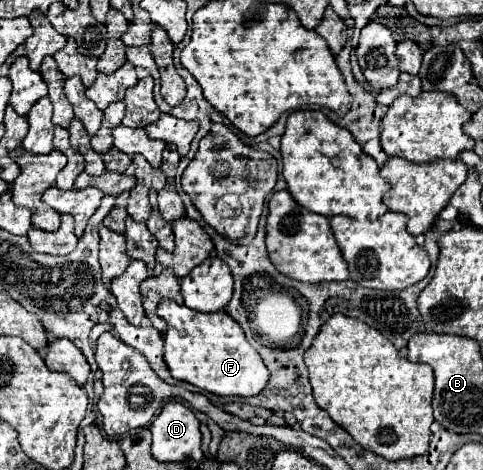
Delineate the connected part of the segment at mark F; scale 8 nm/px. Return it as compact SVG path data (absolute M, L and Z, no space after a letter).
M161 301L157 315L167 321L163 359L175 379L227 397L253 397L263 391L269 381L269 371L245 339L243 329L225 311L199 313L175 301Z

